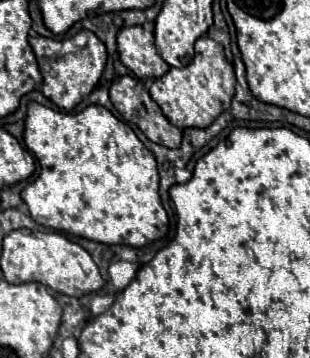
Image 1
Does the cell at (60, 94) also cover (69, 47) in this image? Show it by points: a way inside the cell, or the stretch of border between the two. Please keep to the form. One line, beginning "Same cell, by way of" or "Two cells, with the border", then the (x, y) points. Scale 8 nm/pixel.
Same cell, by way of (51, 81), (47, 67)

